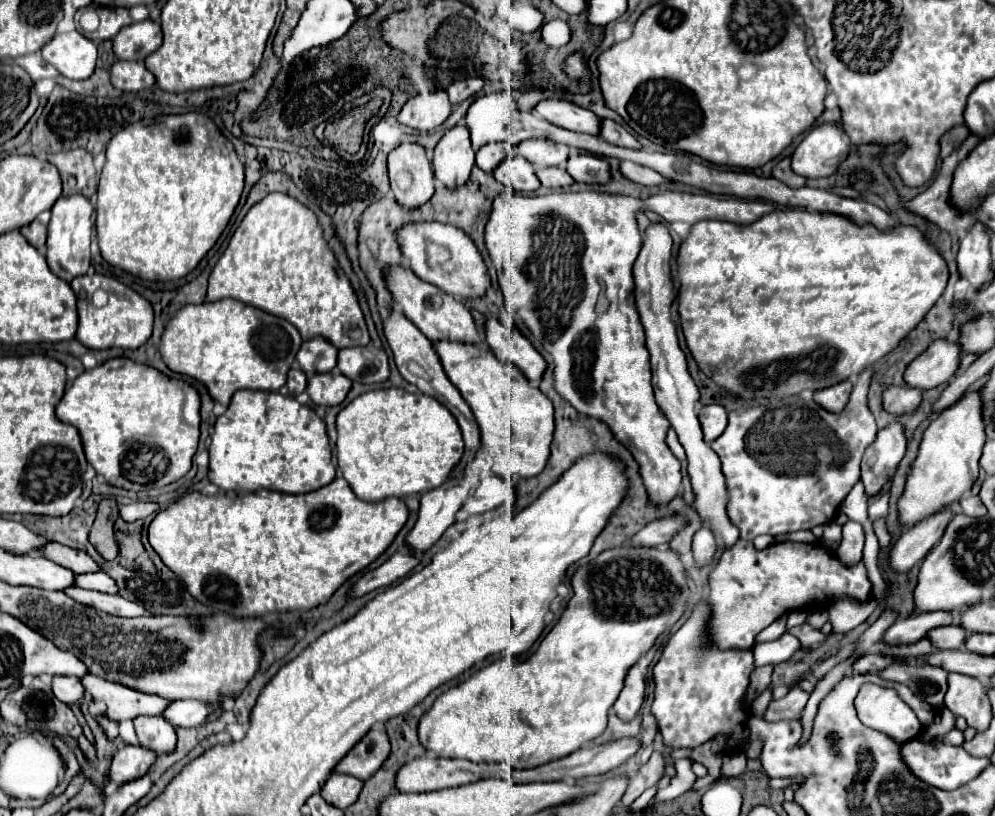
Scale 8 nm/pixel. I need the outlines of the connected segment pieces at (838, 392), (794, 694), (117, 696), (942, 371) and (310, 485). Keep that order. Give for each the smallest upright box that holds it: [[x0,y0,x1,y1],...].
[[814,380,852,412],[766,688,810,722],[82,674,170,722],[904,338,962,388],[208,390,336,494]]

